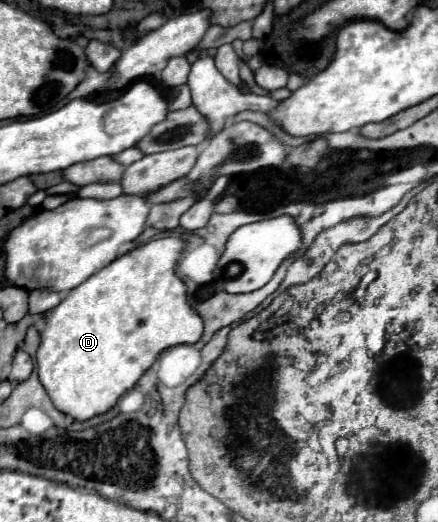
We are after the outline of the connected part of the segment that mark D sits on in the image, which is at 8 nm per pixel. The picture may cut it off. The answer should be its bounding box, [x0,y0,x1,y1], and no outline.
[36,237,202,421]

